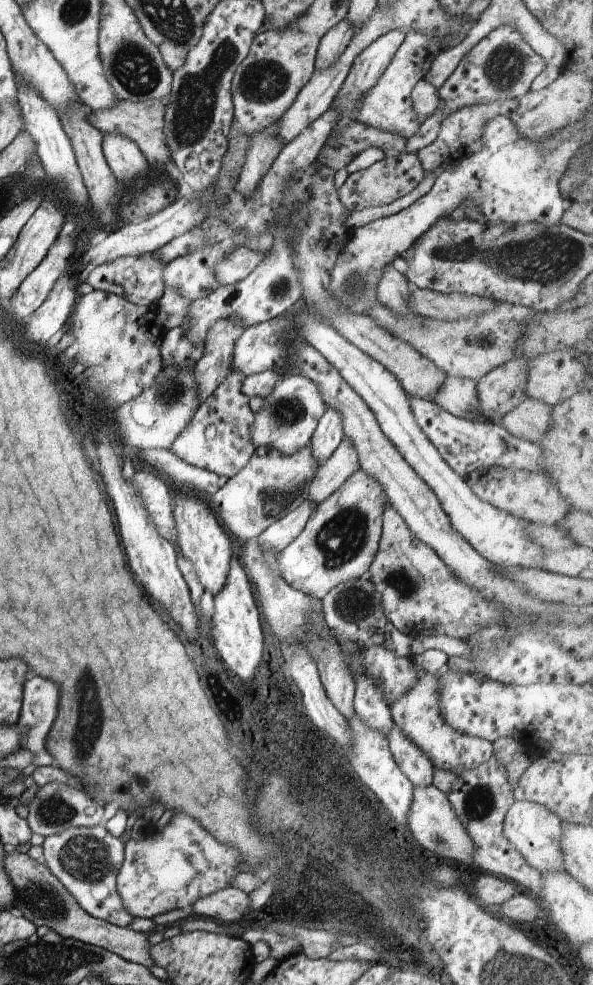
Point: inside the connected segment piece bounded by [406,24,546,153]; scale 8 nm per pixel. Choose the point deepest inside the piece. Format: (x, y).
(502, 66)

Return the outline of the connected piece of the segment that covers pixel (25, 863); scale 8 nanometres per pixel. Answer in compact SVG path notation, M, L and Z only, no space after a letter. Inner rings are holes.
M18 851L5 852L4 870L14 884L15 912L29 918L34 926L47 926L62 938L74 939L84 944L91 944L117 954L131 963L152 968L156 966L150 952L149 934L121 927L111 922L88 914L62 882L58 881L46 863L33 859L27 853Z

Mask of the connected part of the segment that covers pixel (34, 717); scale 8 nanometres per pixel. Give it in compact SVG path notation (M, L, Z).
M44 678L26 680L17 724L22 730L21 748L26 748L34 754L34 766L54 764L54 758L45 747L44 742L56 720L56 710L58 710L56 684Z

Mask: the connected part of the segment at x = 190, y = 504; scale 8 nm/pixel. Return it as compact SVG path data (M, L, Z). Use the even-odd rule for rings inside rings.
M181 491L176 492L178 492L178 496L173 494L172 497L174 518L178 532L176 547L178 551L182 552L186 560L192 562L200 584L215 595L220 592L220 588L226 582L228 568L230 568L230 562L233 558L229 536L216 514L210 509L208 502L189 497ZM174 496L176 496L176 500L174 500Z

